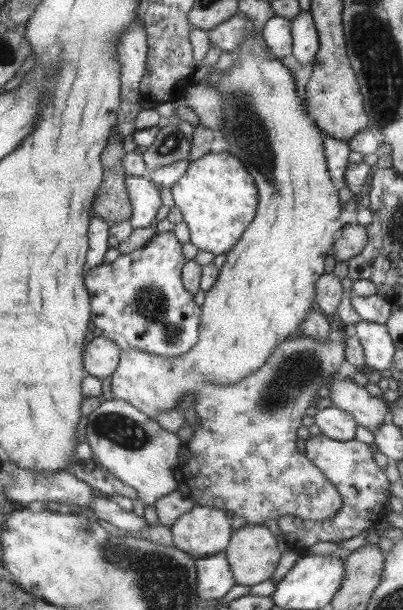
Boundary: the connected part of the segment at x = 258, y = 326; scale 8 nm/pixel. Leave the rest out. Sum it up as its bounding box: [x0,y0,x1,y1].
[110,20,341,418]

